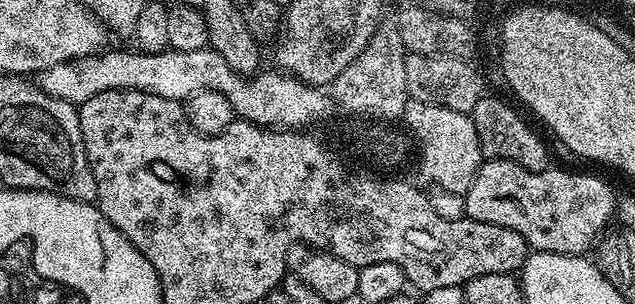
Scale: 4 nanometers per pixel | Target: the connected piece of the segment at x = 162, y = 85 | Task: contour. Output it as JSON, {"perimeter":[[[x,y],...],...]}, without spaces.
{"perimeter":[[[206,48],[199,52],[187,52],[180,54],[174,50],[164,50],[162,54],[109,54],[100,53],[98,56],[90,56],[78,59],[76,62],[64,62],[55,68],[44,71],[40,75],[39,85],[50,98],[57,98],[59,101],[70,104],[80,104],[91,100],[91,96],[106,94],[108,90],[138,90],[144,94],[154,94],[167,100],[175,100],[184,103],[190,98],[194,98],[199,92],[214,90],[225,97],[233,109],[234,115],[238,119],[246,122],[253,122],[257,126],[263,126],[270,130],[291,130],[300,131],[314,124],[320,123],[335,110],[335,102],[332,97],[324,98],[314,87],[306,86],[304,82],[298,81],[292,76],[284,76],[282,73],[264,74],[259,72],[246,80],[244,77],[234,73],[229,65],[219,57],[212,48]]]}

